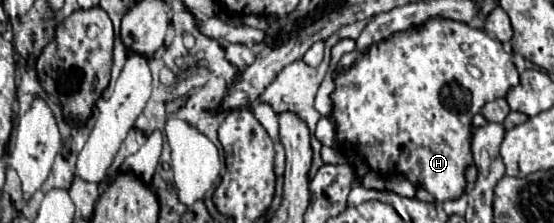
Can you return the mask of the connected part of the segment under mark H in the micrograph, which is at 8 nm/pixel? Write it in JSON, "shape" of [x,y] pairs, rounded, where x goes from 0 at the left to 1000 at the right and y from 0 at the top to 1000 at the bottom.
{"shape":[[[778,76],[756,121],[709,148],[695,184],[673,193],[634,300],[608,327],[597,417],[597,543],[605,552],[612,677],[626,695],[619,659],[634,659],[637,686],[644,677],[662,722],[670,767],[691,794],[727,785],[745,830],[774,857],[789,910],[829,892],[839,848],[839,758],[854,740],[850,534],[875,462],[912,435],[933,363],[937,336],[926,291],[926,247],[897,175],[843,103]]]}

